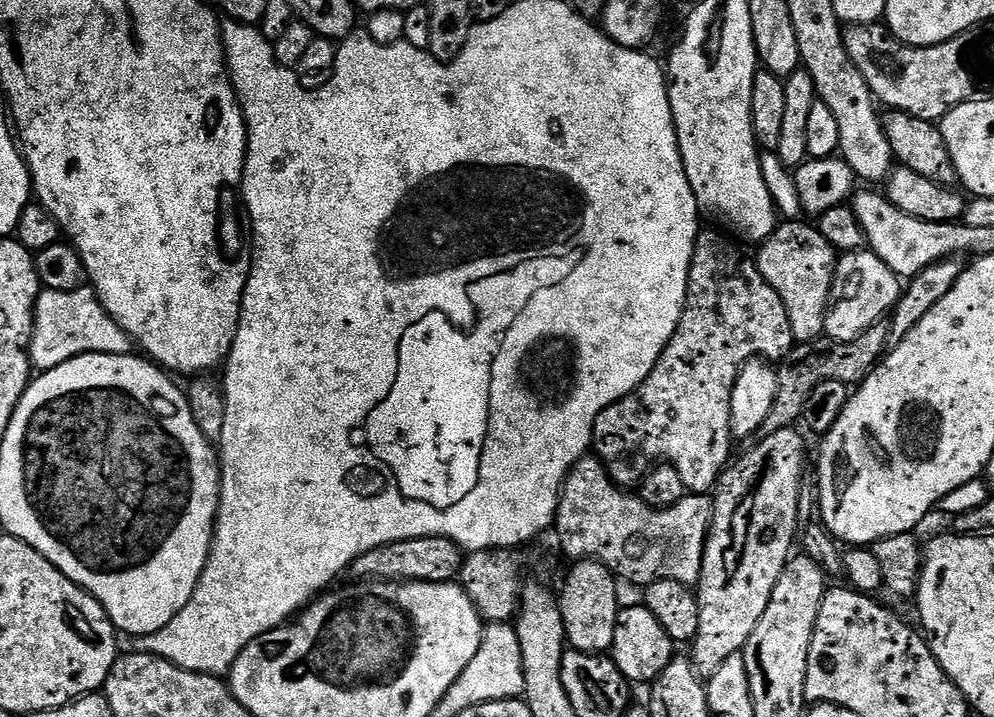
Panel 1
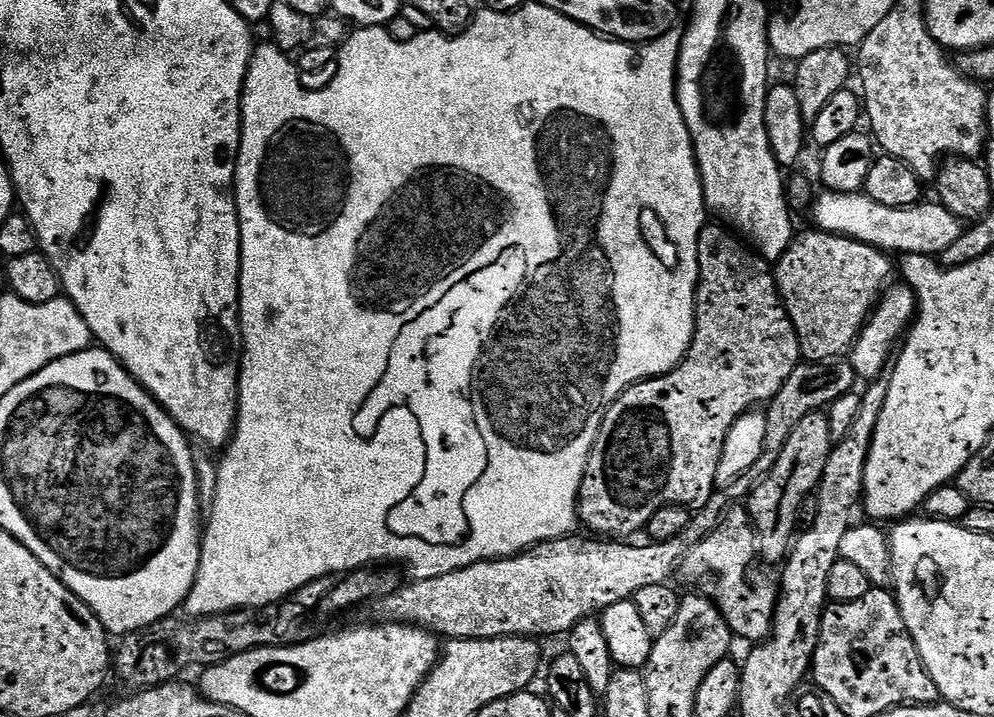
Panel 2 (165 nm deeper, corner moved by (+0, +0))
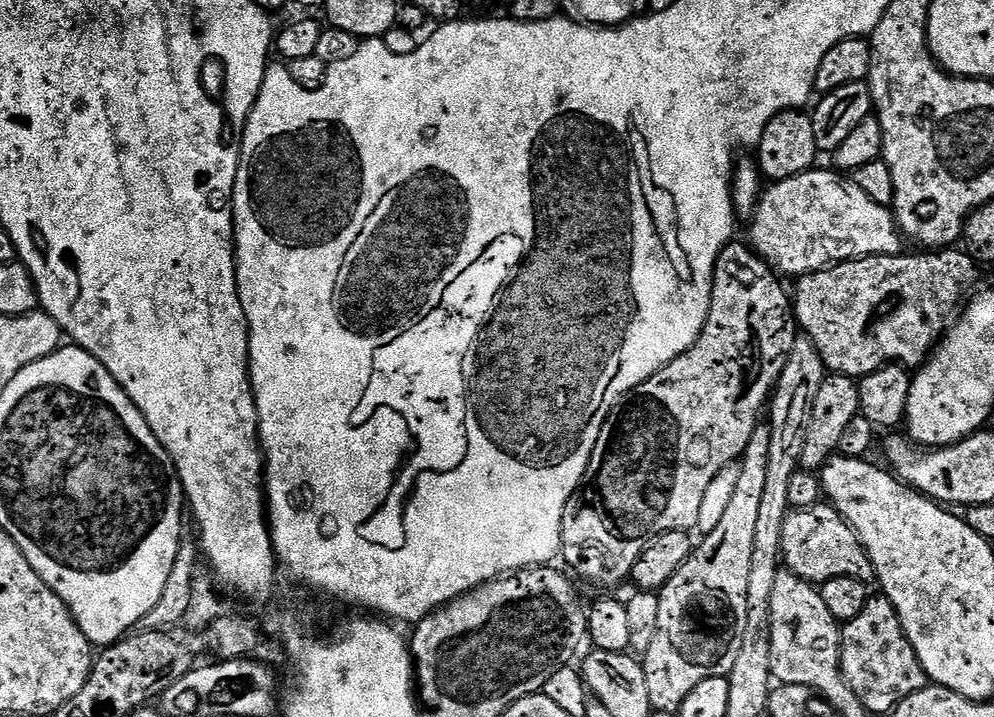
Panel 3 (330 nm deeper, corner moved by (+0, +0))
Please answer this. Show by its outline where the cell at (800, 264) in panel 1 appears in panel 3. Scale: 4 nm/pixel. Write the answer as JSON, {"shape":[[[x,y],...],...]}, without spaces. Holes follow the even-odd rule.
{"shape":[[[932,250],[924,254],[928,256],[861,256],[799,277],[795,281],[794,319],[799,331],[812,339],[825,369],[853,378],[866,377],[893,362],[908,370],[919,369],[941,339],[950,317],[961,307],[964,292],[973,291],[976,261],[963,250],[952,251],[956,250]]]}

